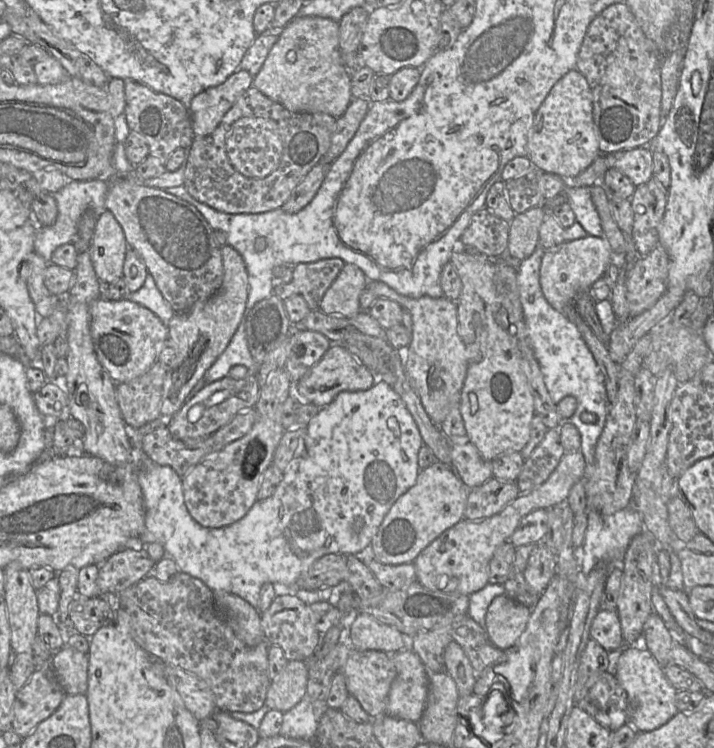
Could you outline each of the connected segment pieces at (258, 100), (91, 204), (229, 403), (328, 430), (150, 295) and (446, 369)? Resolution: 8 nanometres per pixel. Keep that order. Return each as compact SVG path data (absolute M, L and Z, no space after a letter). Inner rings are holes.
M254 86L247 89L223 116L216 129L204 137L195 137L188 151L184 186L199 202L228 214L258 214L281 208L330 148L337 118L326 113L290 112ZM243 117L261 117L275 121L282 141L277 168L263 178L247 177L230 163L226 152L227 133Z
M66 178L65 186L59 191L52 193L57 203L58 215L53 225L44 226L38 224L37 233L34 241L34 251L41 255L49 264L55 249L66 243L75 243L75 235L78 231L78 224L81 216L87 211L92 210L99 217L106 209L106 197L109 185L113 181L102 180L73 180Z
M249 374L243 379L226 376L220 380L206 383L170 419L168 429L178 440L203 439L229 423L243 410L253 408L259 399L260 386L256 375Z
M376 378L376 383L363 391L340 392L335 399L312 418L306 428L306 436L302 454L294 457L283 472L283 478L274 493L261 501L256 501L248 513L231 525L221 528L208 528L200 525L189 513L183 496L183 478L169 465L160 465L151 460L141 448L133 449L133 468L137 473L138 483L141 487L145 504L145 527L139 537L139 542L129 542L125 548L135 550L143 549L147 544L159 542L166 554L177 564L179 571L200 579L213 591L224 591L237 595L247 601L254 609L259 611L260 590L263 584L278 585L278 593L291 593L299 577L320 557L327 554L354 555L363 561L363 556L369 553L370 545L385 515L395 503L415 483L420 471L418 466L418 452L423 446L423 440L418 427L400 396L383 380Z
M149 272L144 285L135 292L129 292L125 297L125 300L126 299L151 310L166 326L168 326L170 319L175 314L175 311L164 299L155 283L154 278Z
M369 281L368 288L377 298L386 298L399 304L412 318L412 338L407 348L398 350L401 362L420 397L422 406L431 419L439 426L448 411L459 404L460 392L466 372L471 363L478 363L483 356L477 343L466 345L458 334L456 303L446 297L423 296L410 298L402 296L381 282Z

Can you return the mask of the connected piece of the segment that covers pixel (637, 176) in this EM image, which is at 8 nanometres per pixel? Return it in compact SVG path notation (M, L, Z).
M648 146L621 150L612 155L616 159L611 168L626 175L635 186L646 183L654 176L652 151Z

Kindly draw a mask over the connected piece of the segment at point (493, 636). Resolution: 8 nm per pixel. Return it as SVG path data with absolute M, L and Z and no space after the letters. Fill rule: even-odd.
M506 594L496 596L485 618L485 629L493 644L501 650L512 647L525 630L531 611Z

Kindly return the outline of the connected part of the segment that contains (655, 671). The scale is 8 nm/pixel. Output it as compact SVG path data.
M626 645L614 657L612 669L627 693L628 723L637 732L653 731L667 723L678 712L675 704L677 690L671 685L652 653L643 645Z

